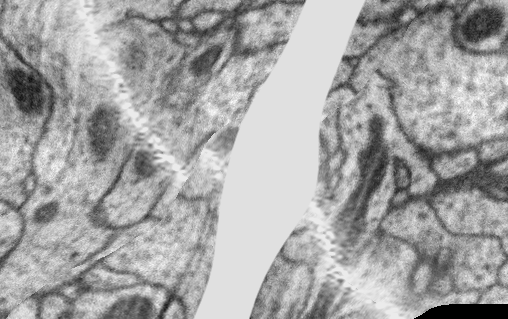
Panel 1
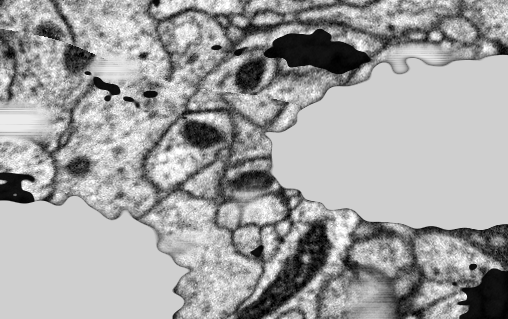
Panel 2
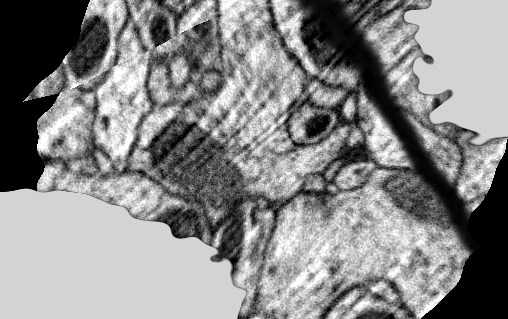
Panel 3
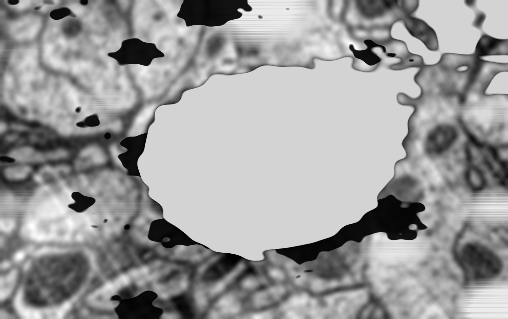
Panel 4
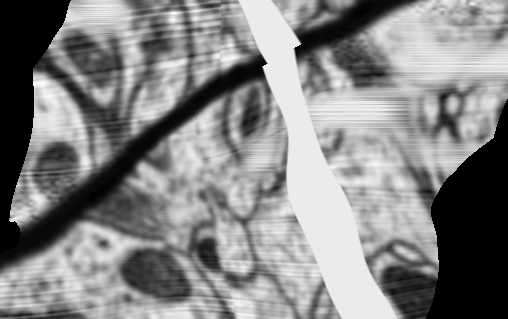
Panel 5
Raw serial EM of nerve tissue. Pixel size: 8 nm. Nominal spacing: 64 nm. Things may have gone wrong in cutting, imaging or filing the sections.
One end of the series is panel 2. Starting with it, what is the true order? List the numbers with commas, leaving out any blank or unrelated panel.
2, 1, 5, 4, 3

